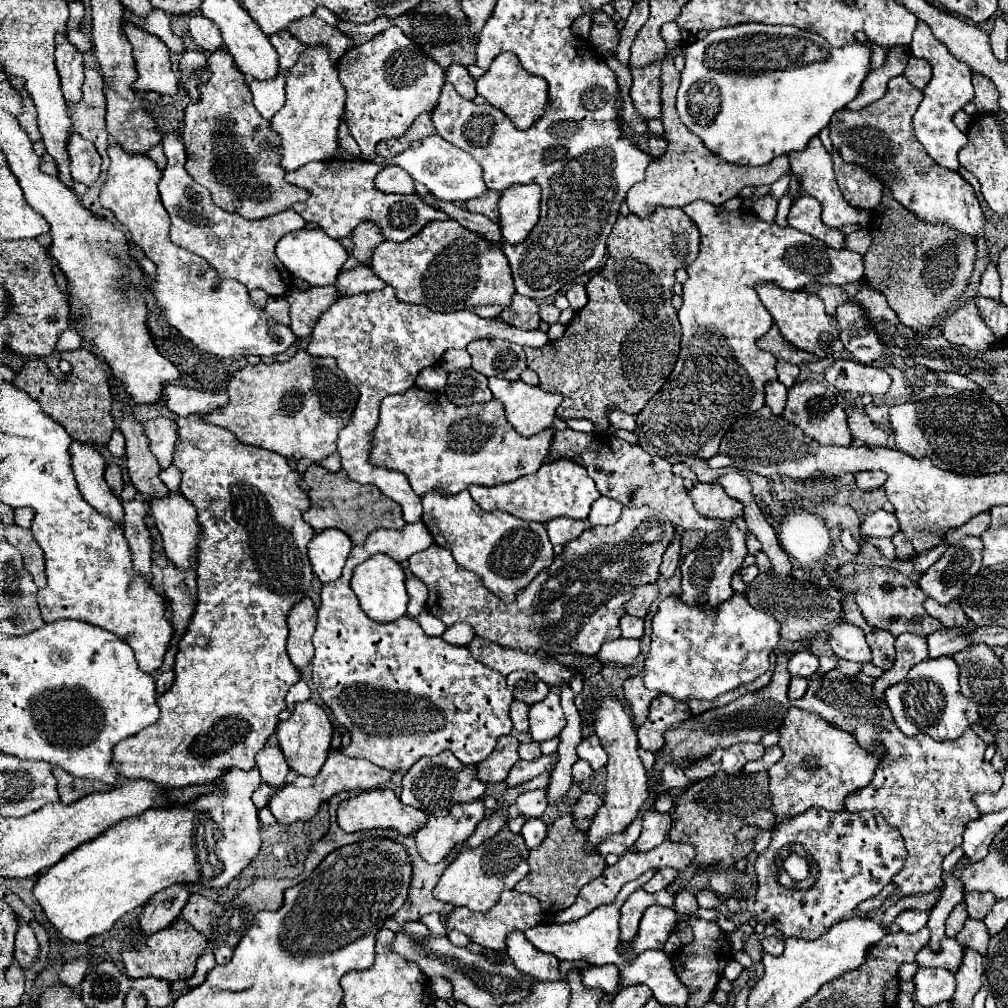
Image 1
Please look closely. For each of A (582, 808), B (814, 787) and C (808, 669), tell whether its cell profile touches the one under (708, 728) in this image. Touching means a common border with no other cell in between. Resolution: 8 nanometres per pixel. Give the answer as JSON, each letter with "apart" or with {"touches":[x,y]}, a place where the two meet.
{"A":"apart","B":{"touches":[783,717]},"C":{"touches":[787,666]}}

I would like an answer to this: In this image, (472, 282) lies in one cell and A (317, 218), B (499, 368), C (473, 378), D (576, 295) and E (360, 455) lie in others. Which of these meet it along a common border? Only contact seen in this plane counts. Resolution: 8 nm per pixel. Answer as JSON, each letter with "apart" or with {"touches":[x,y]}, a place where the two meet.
{"A":{"touches":[416,233]},"B":"apart","C":"apart","D":"apart","E":{"touches":[437,311]}}

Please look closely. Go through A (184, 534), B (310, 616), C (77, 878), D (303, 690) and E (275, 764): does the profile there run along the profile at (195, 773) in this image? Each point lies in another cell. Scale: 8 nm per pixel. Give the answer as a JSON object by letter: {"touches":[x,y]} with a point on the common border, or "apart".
{"A":{"touches":[196,521]},"B":{"touches":[288,634]},"C":{"touches":[238,769]},"D":{"touches":[287,691]},"E":{"touches":[256,754]}}

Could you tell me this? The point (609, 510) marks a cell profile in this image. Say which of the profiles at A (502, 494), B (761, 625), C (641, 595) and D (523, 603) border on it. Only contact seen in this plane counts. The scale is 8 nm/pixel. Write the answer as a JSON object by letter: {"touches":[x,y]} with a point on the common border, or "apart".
{"A":{"touches":[592,504]},"B":"apart","C":"apart","D":{"touches":[613,523]}}

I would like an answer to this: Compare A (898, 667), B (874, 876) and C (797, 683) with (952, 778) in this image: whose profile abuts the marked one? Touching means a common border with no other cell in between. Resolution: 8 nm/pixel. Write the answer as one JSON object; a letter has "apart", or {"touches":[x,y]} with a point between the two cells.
{"A":{"touches":[874,694]},"B":{"touches":[889,826]},"C":{"touches":[804,692]}}

